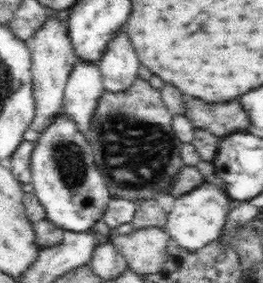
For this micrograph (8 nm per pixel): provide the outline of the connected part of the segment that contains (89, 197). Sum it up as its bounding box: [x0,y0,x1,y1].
[31,114,112,232]

